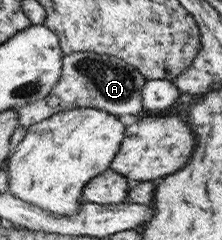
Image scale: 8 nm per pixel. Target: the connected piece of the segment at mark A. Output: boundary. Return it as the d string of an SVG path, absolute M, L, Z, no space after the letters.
M93 52L66 55L60 80L49 95L17 109L19 127L28 130L53 114L80 107L105 110L117 116L135 115L144 109L142 91L146 83L147 78L121 58Z

